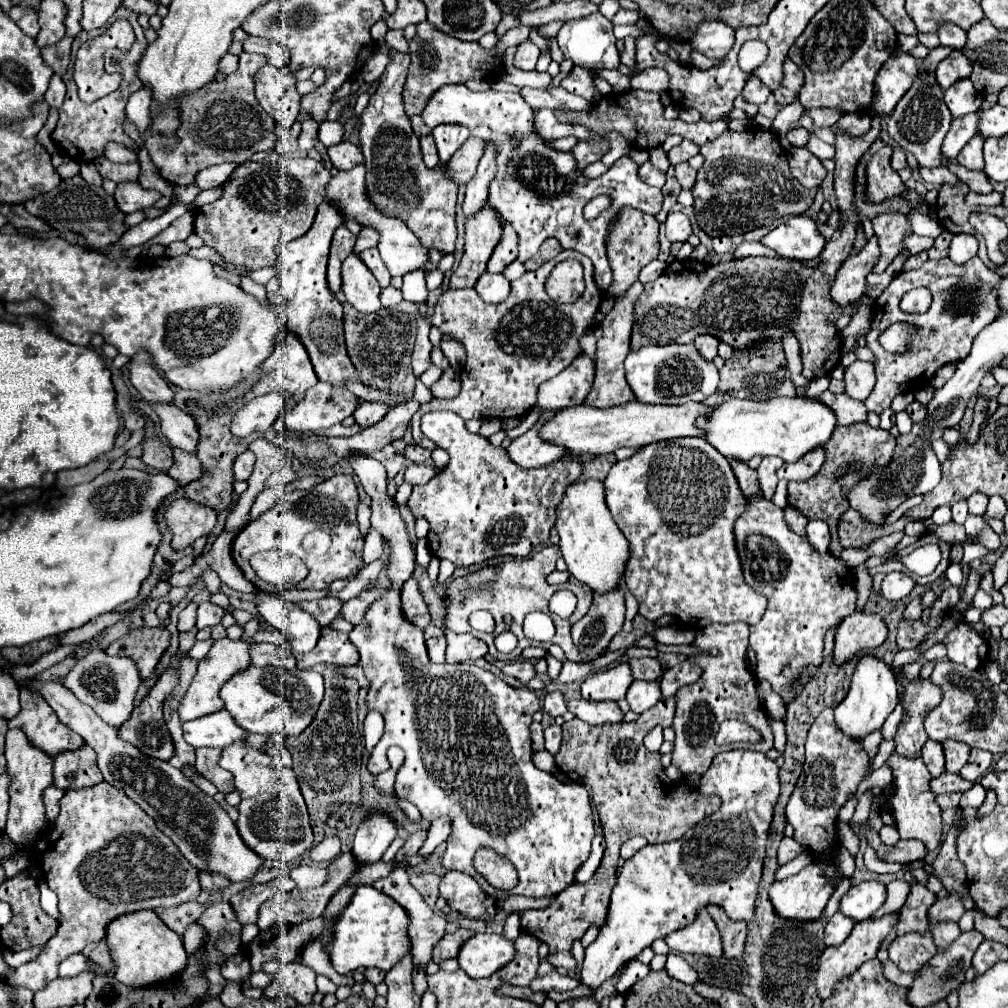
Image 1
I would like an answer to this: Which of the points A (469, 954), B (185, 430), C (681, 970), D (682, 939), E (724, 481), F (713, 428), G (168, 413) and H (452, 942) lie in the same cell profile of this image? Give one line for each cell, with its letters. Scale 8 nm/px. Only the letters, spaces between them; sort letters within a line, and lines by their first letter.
A
B G
C
D
E
F
H

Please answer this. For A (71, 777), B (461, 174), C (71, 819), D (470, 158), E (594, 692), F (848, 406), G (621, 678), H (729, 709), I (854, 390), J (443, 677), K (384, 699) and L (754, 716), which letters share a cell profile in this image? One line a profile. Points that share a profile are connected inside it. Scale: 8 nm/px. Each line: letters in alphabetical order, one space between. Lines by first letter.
A
B D
C
E G
F
H L
I
J K

